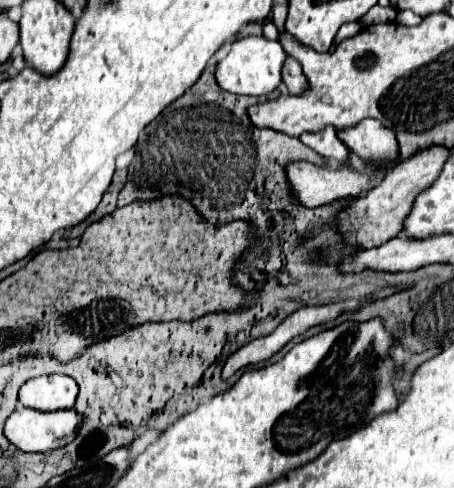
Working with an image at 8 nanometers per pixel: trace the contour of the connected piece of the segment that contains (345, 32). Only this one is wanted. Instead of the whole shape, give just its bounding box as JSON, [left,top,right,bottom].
[334,22,362,44]

